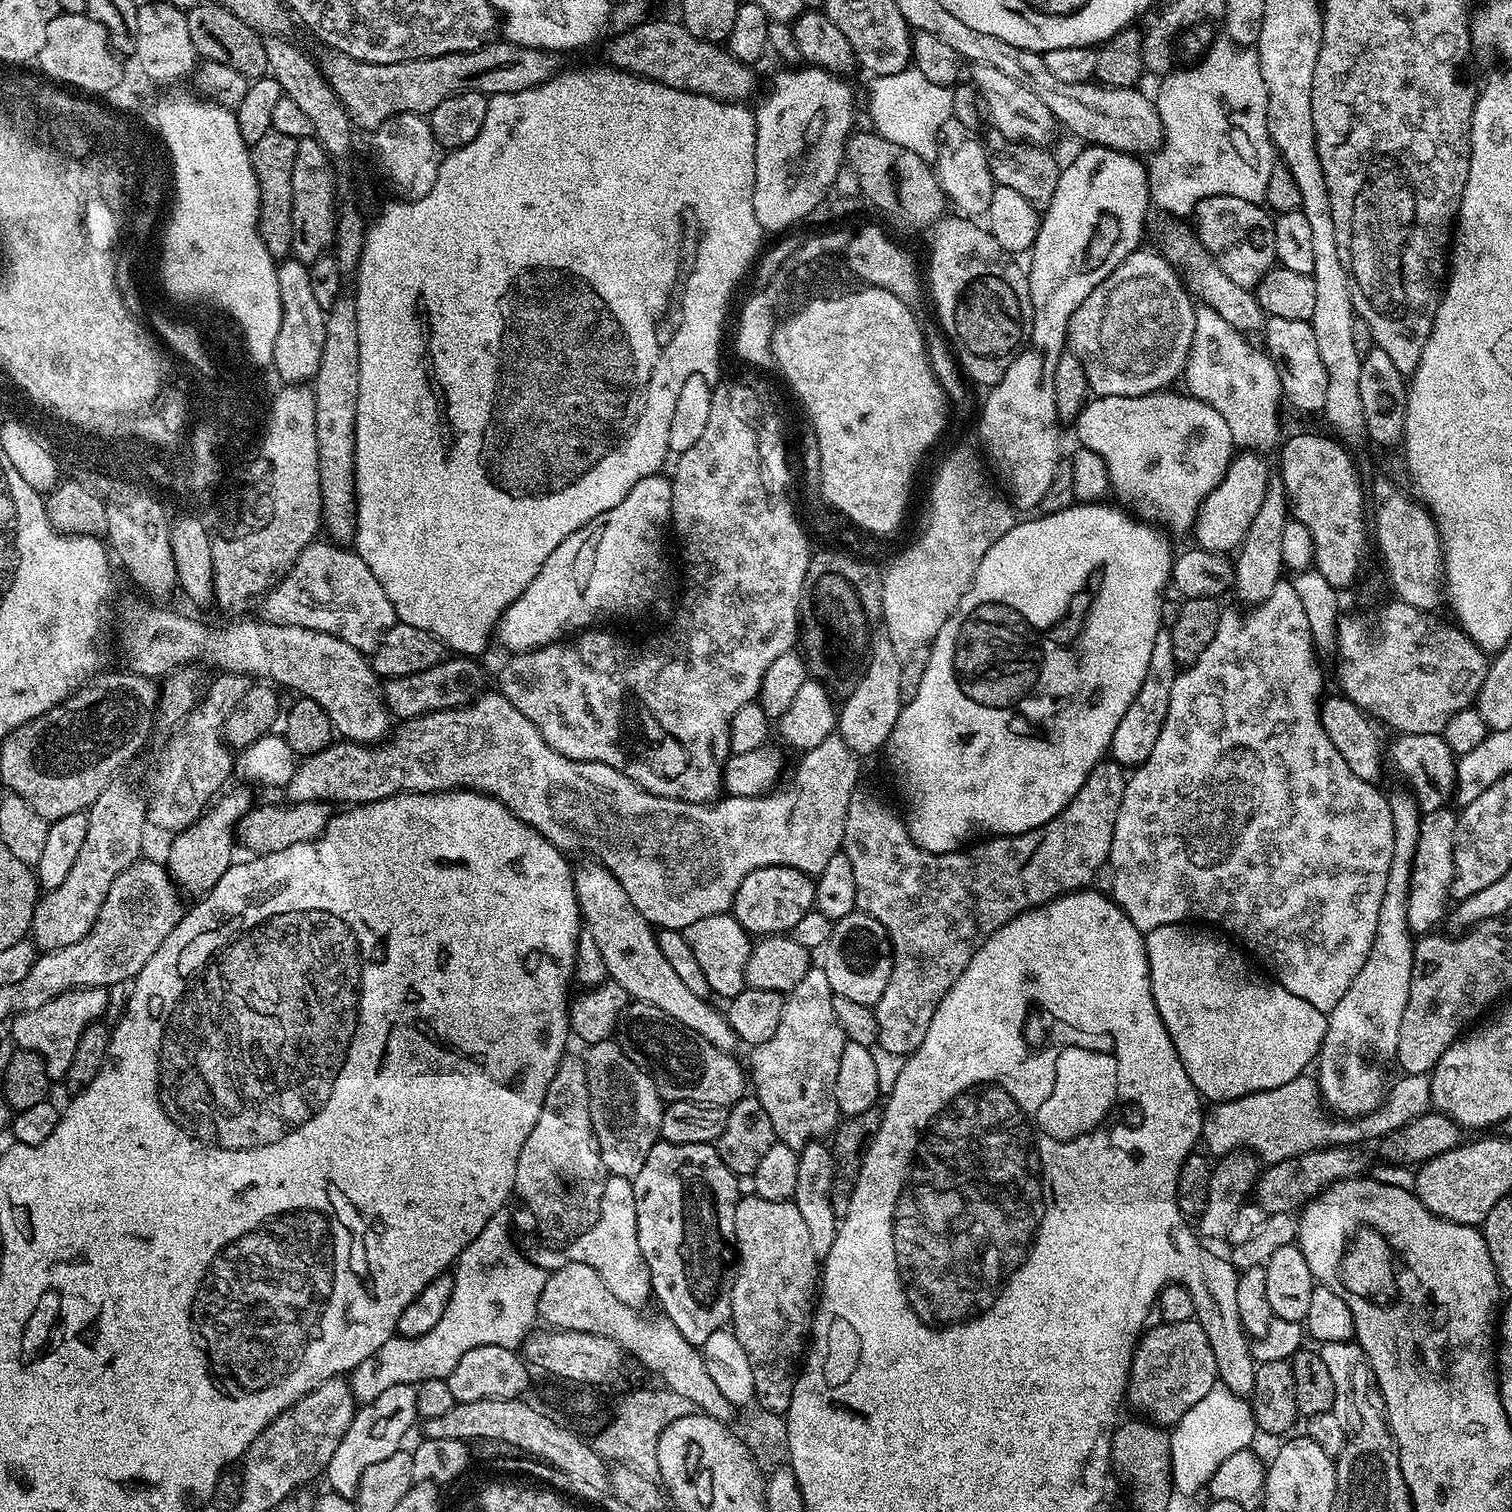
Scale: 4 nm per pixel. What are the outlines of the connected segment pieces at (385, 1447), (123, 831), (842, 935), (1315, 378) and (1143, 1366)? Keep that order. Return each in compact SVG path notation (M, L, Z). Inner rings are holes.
M415 1384L389 1386L387 1390L382 1390L382 1394L378 1394L378 1398L374 1398L374 1402L357 1407L356 1417L350 1422L350 1430L342 1434L342 1442L338 1442L338 1450L334 1450L326 1469L327 1487L331 1491L337 1492L340 1496L355 1497L358 1482L362 1482L362 1473L366 1470L366 1466L374 1466L374 1462L382 1462L382 1458L390 1458L390 1454L401 1451L403 1444L400 1443L403 1442L404 1435L411 1430L412 1423L418 1420L416 1390Z
M109 782L106 790L98 794L98 798L86 810L88 825L86 839L78 850L78 859L70 866L70 874L66 874L66 882L62 886L47 889L37 899L34 918L30 929L30 939L41 953L56 952L59 948L74 946L88 934L90 926L94 926L94 918L98 918L98 910L102 910L102 902L106 902L106 894L110 894L110 886L118 874L122 874L132 864L141 859L140 847L144 844L144 824L148 820L148 806L143 795L140 796L128 784Z
M859 910L846 914L846 918L833 923L822 955L823 983L832 996L850 998L869 1006L875 1006L878 998L882 998L882 990L886 990L886 982L890 982L892 973L892 940L882 922Z
M1268 316L1262 333L1263 347L1277 368L1281 380L1283 399L1288 400L1300 412L1323 413L1326 406L1326 366L1318 354L1318 341L1314 338L1311 323L1294 318Z
M1195 1318L1186 1322L1154 1324L1137 1339L1132 1349L1126 1404L1127 1407L1137 1408L1141 1417L1154 1424L1174 1426L1182 1414L1190 1410L1190 1406L1202 1402L1202 1398L1206 1398L1206 1394L1217 1387L1214 1350L1206 1330L1202 1330Z

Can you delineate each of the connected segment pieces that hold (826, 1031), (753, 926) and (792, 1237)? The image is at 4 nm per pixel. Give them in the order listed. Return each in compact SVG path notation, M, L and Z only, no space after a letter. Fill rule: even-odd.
M829 1015L826 1022L828 1024L791 1024L785 1019L778 1022L774 1038L751 1049L750 1084L751 1087L752 1084L756 1087L754 1095L762 1102L762 1110L766 1110L770 1126L774 1126L777 1141L797 1150L831 1137L842 1119L838 1102L834 1098L834 1078L838 1078L838 1062L842 1062L846 1037L842 1026L838 1026L838 1018Z
M766 866L755 868L738 881L738 894L730 912L753 937L791 933L804 916L813 911L816 903L816 885L813 877L800 868Z
M755 1194L741 1195L734 1210L734 1245L738 1263L732 1283L731 1331L736 1333L746 1358L750 1358L750 1374L754 1374L754 1400L759 1410L787 1413L794 1394L796 1377L806 1355L814 1315L814 1301L818 1296L818 1257L810 1246L806 1222L792 1200L767 1200Z

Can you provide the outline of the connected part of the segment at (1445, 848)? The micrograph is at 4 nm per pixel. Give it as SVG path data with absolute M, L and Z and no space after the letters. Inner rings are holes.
M1445 806L1420 817L1418 850L1414 850L1412 863L1412 885L1408 895L1408 930L1413 934L1428 934L1440 919L1445 919L1450 904L1450 889L1454 878L1454 834L1456 833L1455 811ZM1444 907L1445 912L1444 912Z

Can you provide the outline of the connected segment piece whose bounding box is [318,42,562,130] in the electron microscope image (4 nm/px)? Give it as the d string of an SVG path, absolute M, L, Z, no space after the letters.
M489 42L473 52L442 54L421 60L403 60L393 64L375 64L350 58L341 52L324 50L318 56L320 73L328 80L334 94L357 129L375 130L396 114L416 112L431 114L446 98L459 92L521 92L545 84L561 71L561 57L541 48L523 48L507 42Z

